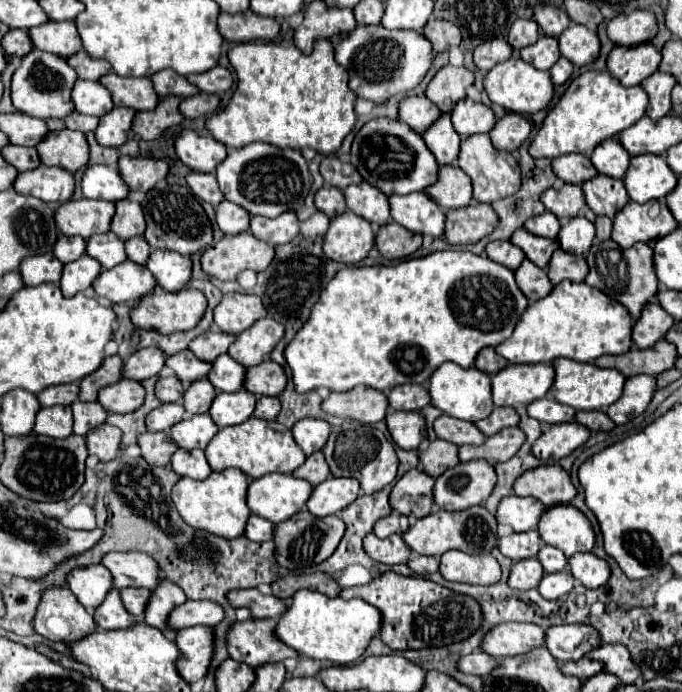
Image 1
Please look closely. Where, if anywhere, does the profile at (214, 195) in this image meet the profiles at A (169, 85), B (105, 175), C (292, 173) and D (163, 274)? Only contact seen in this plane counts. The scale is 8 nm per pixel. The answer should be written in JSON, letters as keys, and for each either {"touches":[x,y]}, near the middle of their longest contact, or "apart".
{"A":"apart","B":"apart","C":{"touches":[219,186]},"D":"apart"}

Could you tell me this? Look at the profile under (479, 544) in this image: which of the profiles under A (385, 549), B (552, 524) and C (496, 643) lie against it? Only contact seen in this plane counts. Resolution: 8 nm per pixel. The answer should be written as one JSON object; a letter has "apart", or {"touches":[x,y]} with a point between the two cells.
{"A":{"touches":[407,544]},"B":"apart","C":"apart"}

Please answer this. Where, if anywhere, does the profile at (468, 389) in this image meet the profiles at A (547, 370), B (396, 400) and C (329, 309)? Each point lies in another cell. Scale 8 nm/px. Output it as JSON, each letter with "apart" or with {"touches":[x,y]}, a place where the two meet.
{"A":{"touches":[491,391]},"B":{"touches":[429,394]},"C":{"touches":[446,362]}}

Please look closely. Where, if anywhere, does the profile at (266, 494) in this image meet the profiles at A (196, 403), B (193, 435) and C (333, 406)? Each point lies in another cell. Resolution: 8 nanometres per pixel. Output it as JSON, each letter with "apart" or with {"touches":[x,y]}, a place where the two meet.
{"A":"apart","B":"apart","C":"apart"}

